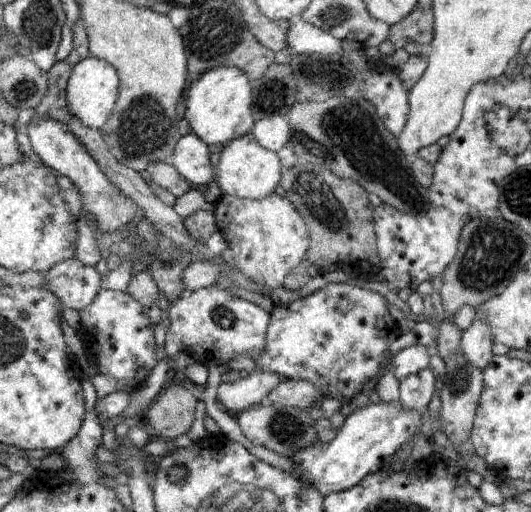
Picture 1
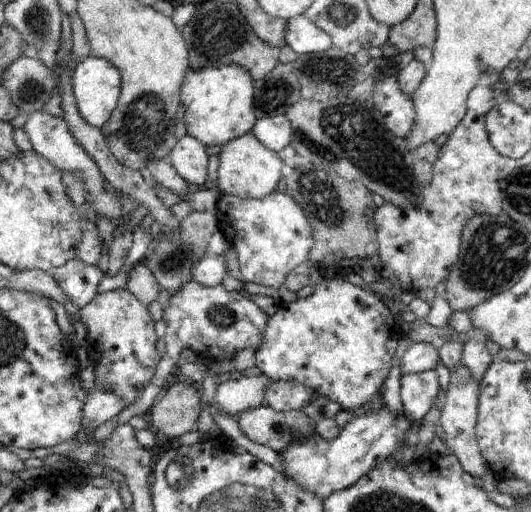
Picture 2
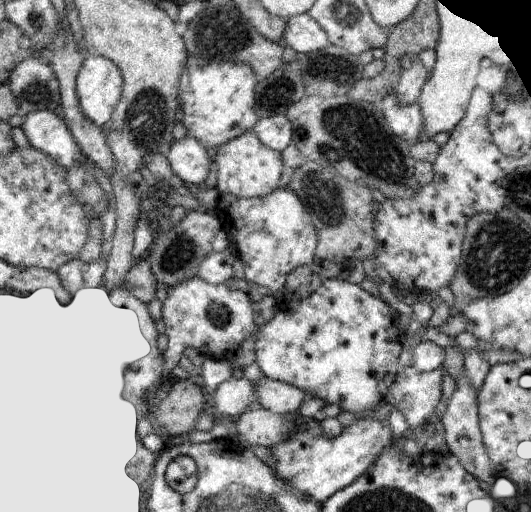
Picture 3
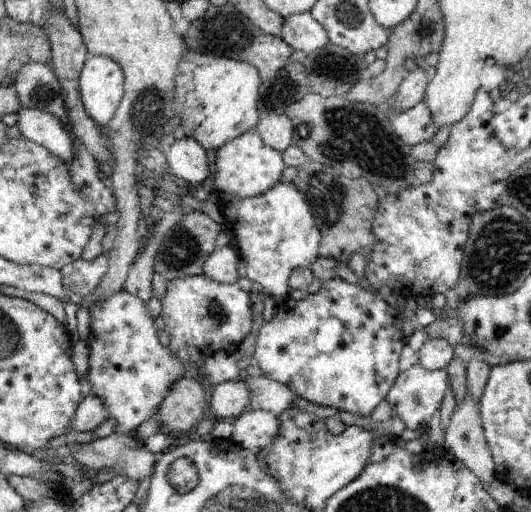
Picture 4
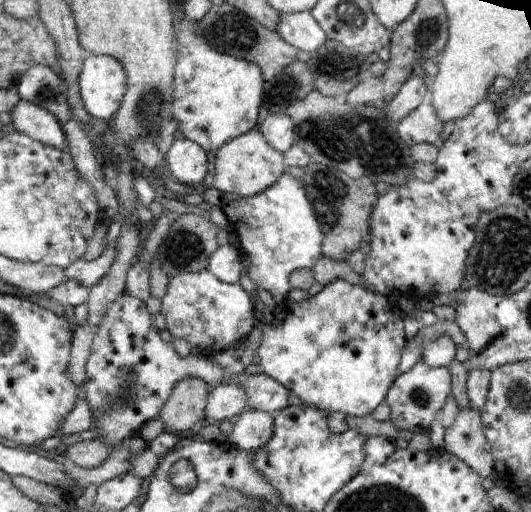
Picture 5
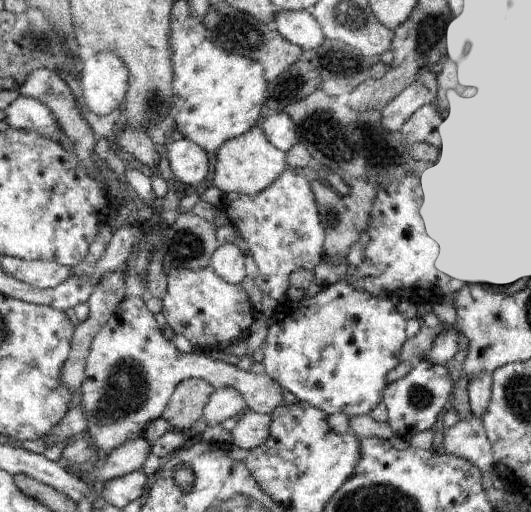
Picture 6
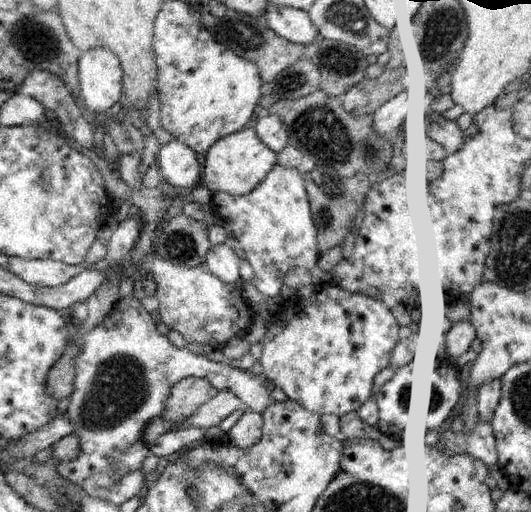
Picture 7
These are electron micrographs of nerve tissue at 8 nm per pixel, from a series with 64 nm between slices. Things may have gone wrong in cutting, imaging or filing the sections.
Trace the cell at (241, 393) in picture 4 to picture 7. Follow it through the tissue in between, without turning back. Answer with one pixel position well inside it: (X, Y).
(223, 404)

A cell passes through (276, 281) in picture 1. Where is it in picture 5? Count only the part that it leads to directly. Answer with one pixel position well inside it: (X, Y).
(278, 231)

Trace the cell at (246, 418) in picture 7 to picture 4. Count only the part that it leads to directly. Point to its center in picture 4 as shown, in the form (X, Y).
(255, 429)

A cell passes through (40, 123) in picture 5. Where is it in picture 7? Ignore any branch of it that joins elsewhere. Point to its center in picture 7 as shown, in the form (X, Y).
(22, 110)

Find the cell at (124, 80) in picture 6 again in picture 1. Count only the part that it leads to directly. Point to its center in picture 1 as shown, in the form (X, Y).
(93, 88)

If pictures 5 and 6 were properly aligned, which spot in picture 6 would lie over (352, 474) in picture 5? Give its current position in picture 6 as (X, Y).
(352, 474)

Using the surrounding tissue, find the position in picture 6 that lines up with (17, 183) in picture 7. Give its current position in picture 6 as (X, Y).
(18, 183)

